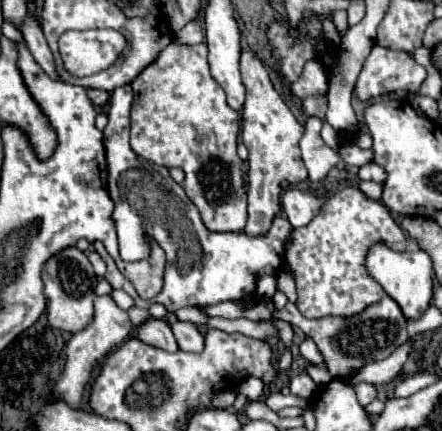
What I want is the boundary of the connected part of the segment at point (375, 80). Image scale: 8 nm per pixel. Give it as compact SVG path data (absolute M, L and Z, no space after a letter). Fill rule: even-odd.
M374 44L358 76L356 94L366 102L394 90L418 92L424 78L426 70L416 64L408 52L396 52Z

